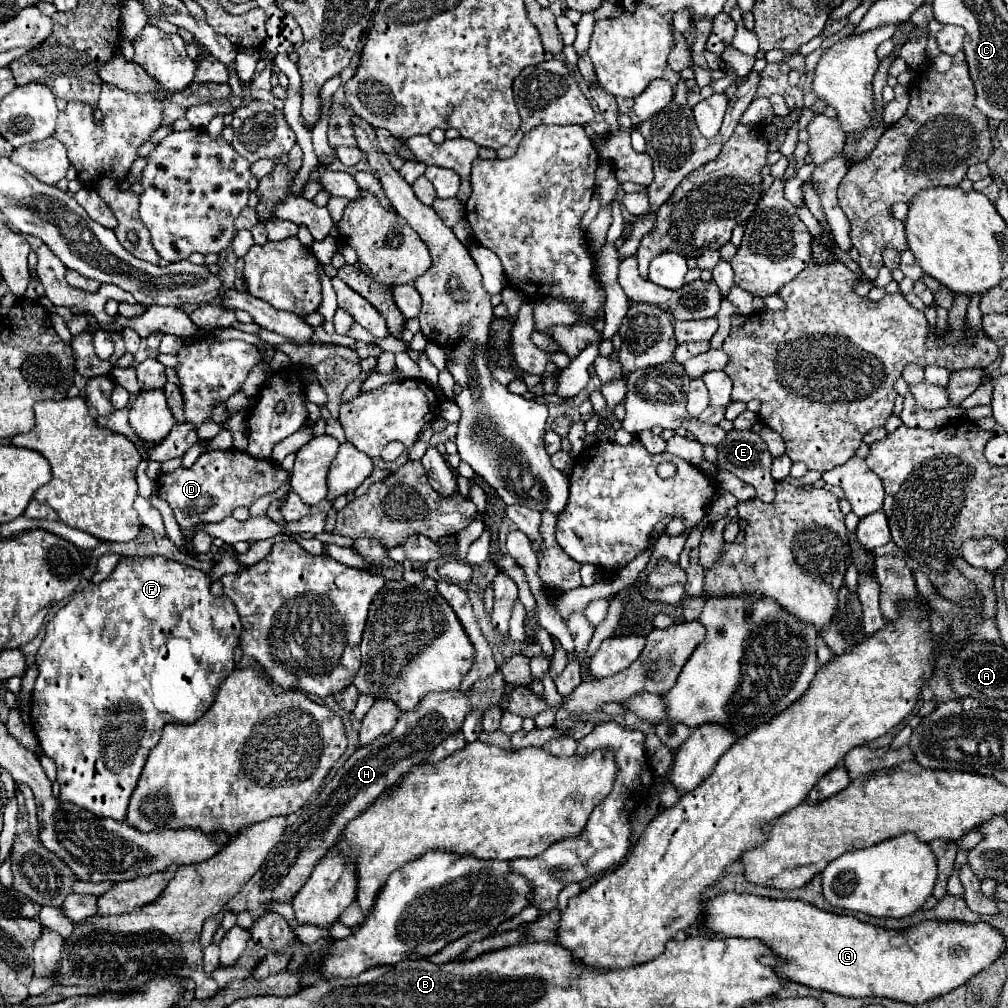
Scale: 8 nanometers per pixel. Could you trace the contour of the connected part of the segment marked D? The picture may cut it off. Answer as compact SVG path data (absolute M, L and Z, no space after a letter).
M230 448L224 452L218 450L218 452L208 452L208 456L198 456L198 460L192 464L192 468L178 468L168 476L160 474L158 496L170 504L182 532L190 532L192 526L198 522L220 522L220 520L224 520L226 516L232 514L232 510L236 506L250 506L258 496L272 492L272 490L278 490L288 480L290 480L290 474L280 464L274 464L272 460L260 460L260 458L250 456L248 452Z

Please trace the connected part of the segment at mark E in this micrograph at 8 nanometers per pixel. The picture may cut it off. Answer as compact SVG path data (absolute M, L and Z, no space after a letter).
M730 430L726 440L722 442L722 448L716 450L722 470L728 470L742 482L752 484L762 502L774 500L776 482L770 474L772 456L764 440L756 432Z

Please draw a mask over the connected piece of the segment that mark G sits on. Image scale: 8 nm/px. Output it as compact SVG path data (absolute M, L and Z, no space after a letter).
M724 892L724 894L718 894L714 900L710 900L706 904L706 926L712 934L720 934L720 936L740 936L740 938L758 938L762 942L766 942L770 946L770 950L774 952L774 956L778 956L782 960L782 964L776 962L774 956L764 956L762 958L762 964L774 964L778 974L780 976L786 976L788 980L794 980L794 982L800 982L800 984L806 984L810 988L816 988L816 990L826 990L826 992L834 992L834 994L840 994L840 996L850 996L850 998L864 998L864 996L884 996L884 998L890 998L890 1000L900 1000L900 1002L910 1002L910 1004L924 1004L932 998L938 998L946 992L952 992L954 988L966 984L972 976L980 974L984 968L992 966L1004 952L1006 952L1006 936L994 928L992 924L988 922L976 922L976 924L966 924L966 922L960 922L960 920L924 920L912 928L904 928L904 930L886 930L886 928L880 928L880 926L872 926L868 922L862 922L854 916L840 916L840 914L830 914L826 910L818 910L814 908L812 904L806 904L806 902L798 902L798 900L772 900L772 898L762 898L762 896L754 896L754 894L730 894L730 892Z

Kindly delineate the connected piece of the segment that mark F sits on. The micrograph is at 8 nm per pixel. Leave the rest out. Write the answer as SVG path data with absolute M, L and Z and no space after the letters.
M152 556L152 558L122 558L114 572L102 580L100 584L90 582L84 590L76 592L74 598L64 604L56 616L46 626L46 636L38 648L36 654L36 666L38 676L32 690L32 702L30 702L30 724L34 728L34 734L40 742L42 752L54 760L58 770L58 784L60 784L60 802L72 802L96 818L114 818L118 822L126 820L126 810L130 796L136 788L136 782L140 778L140 772L146 764L146 758L150 750L158 744L160 732L164 724L168 722L180 722L180 724L192 724L196 722L214 702L220 684L226 676L236 668L234 666L234 650L240 642L240 616L230 604L226 596L212 596L208 592L208 576L196 568L190 568L186 564L178 564L174 560L168 560L164 556Z

